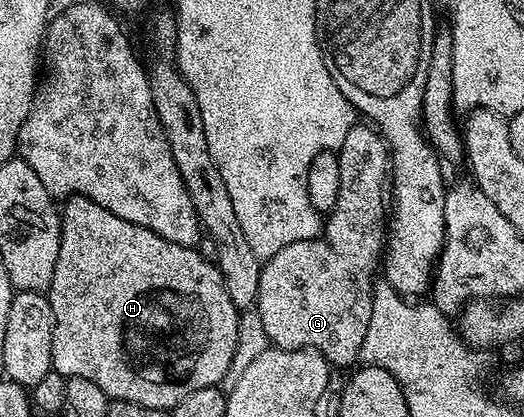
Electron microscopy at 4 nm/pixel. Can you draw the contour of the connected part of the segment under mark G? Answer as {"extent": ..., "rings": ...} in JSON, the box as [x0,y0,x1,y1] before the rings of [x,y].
{"extent":[254,124,389,367],"rings":[[[355,124],[338,145],[337,156],[341,171],[337,203],[326,214],[321,229],[321,237],[327,241],[314,239],[289,243],[277,257],[266,258],[261,265],[261,283],[254,303],[261,315],[261,324],[265,326],[265,335],[269,335],[274,348],[316,349],[332,367],[354,366],[360,360],[361,343],[365,343],[365,331],[369,331],[369,315],[373,315],[374,273],[377,273],[385,248],[383,188],[389,185],[387,142],[370,124]]]}

